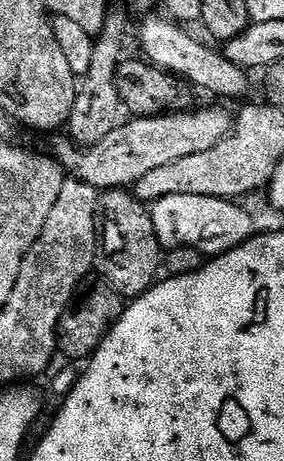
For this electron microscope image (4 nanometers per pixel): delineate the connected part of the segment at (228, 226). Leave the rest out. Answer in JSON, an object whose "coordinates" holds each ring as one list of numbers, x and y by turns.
{"coordinates":[[170,194,166,198,155,201,151,205,154,232,158,234,158,242,161,249,196,248,204,253,205,257,215,258,231,248,237,248,239,244,245,244,247,240,257,235,256,220,243,208,243,203,236,200,223,200,213,196,199,196,198,194]]}

